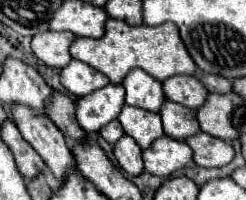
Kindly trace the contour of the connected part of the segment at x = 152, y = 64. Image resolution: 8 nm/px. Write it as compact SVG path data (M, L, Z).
M108 18L106 22L106 34L98 40L94 38L76 38L74 44L70 46L70 54L76 60L82 60L102 72L104 76L110 78L112 84L122 84L126 74L134 68L146 70L152 78L164 82L170 76L176 74L196 74L196 64L192 62L180 34L178 26L168 22L160 26L128 26L122 20Z

